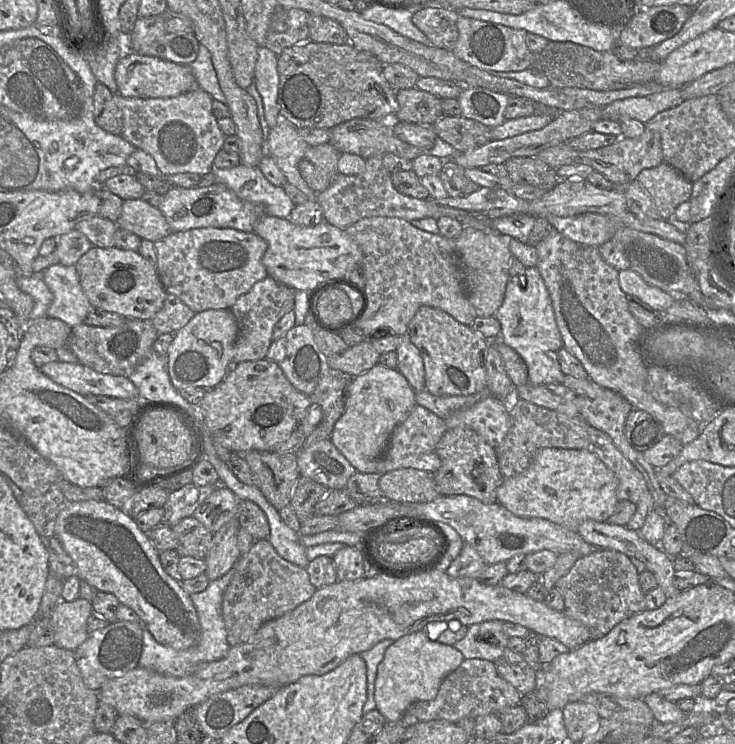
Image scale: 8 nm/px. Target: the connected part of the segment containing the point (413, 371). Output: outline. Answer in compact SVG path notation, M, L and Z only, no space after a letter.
M408 333L401 335L401 343L396 352L398 355L397 369L405 376L415 392L424 390L425 370L423 359Z

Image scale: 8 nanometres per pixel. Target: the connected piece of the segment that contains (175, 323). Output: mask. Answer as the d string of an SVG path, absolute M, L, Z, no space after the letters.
M167 293L162 309L151 319L160 334L174 334L184 327L195 315L179 297Z

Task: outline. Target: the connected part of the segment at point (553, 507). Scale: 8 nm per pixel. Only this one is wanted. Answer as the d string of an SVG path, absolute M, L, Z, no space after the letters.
M542 448L538 450L522 473L504 478L496 489L497 502L511 513L524 518L543 518L552 523L576 530L584 520L606 521L618 502L618 480L594 453L585 449Z

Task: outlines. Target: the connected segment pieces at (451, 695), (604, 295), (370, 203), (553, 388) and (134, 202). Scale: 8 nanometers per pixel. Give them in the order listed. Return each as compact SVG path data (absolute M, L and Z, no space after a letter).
M464 659L460 666L445 677L434 700L417 701L404 713L400 722L408 728L416 723L446 720L458 723L461 719L500 714L520 704L521 694L509 682L499 676L493 662L484 659Z
M552 231L535 248L538 256L536 268L550 294L563 347L581 362L588 378L622 395L634 409L643 410L655 417L666 435L676 437L684 445L695 440L704 425L697 424L676 408L663 405L647 391L647 369L632 346L632 340L641 326L629 311L626 294L618 281L619 271L602 259L598 247L576 243L557 231Z
M373 156L365 159L366 168L364 172L360 174L343 175L339 173L329 188L320 193L317 193L316 200L322 207L324 213L324 221L337 227L338 229L346 230L357 221L368 217L397 217L407 221L412 221L427 217L431 217L437 220L443 216L441 215L441 206L435 204L433 199L417 199L399 193L392 185L390 173L383 166L382 158L383 156Z
M562 383L516 386L516 396L536 405L555 410L568 417L580 417L575 405L577 395Z
M141 198L123 201L122 213L117 225L153 243L172 233L160 209Z

